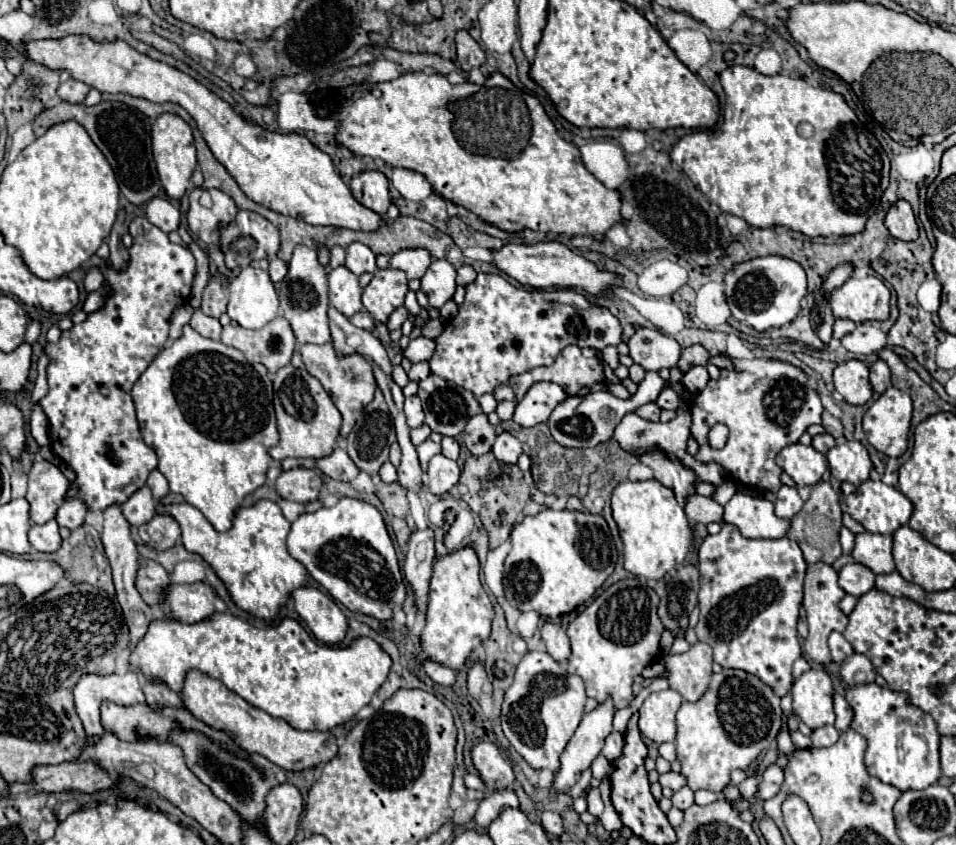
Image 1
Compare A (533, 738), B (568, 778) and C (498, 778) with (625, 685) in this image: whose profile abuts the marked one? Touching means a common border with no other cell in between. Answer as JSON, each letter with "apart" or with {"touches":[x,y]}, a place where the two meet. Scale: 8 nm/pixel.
{"A":{"touches":[580,677]},"B":{"touches":[611,702]},"C":"apart"}

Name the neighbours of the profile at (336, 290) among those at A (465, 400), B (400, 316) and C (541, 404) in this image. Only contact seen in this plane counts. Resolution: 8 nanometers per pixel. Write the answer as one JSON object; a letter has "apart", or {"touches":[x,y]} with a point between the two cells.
{"A":"apart","B":"apart","C":"apart"}

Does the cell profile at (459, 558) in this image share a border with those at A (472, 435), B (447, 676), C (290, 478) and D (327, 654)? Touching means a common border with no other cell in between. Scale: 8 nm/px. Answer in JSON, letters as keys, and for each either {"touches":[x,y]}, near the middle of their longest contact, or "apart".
{"A":"apart","B":{"touches":[439,665]},"C":"apart","D":"apart"}

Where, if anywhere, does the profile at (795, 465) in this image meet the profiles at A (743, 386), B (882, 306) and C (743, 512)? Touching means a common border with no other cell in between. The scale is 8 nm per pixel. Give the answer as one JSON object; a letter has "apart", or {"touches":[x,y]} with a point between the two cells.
{"A":{"touches":[778,454]},"B":"apart","C":"apart"}

